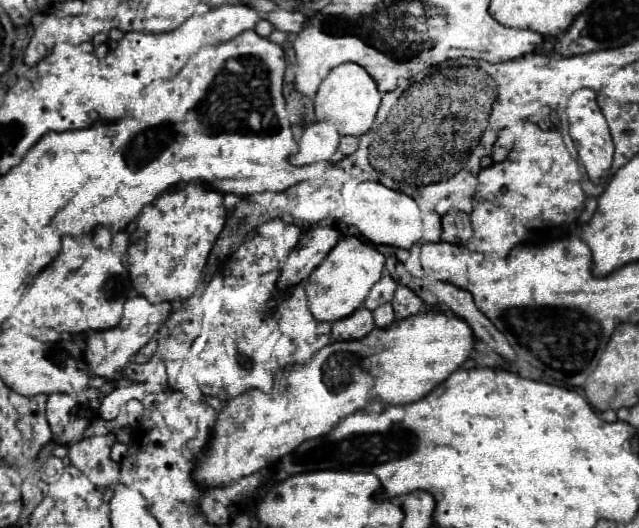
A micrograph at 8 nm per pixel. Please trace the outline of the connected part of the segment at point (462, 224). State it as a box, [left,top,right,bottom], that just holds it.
[442,211,472,245]

